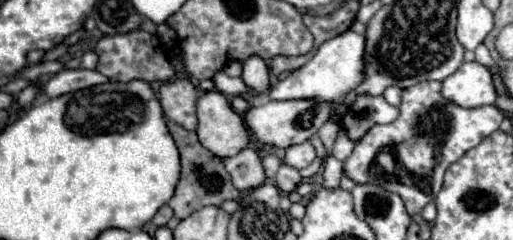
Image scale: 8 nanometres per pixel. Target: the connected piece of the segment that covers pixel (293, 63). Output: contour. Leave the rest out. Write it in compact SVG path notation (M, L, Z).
M310 51L308 55L302 55L302 57L274 57L274 59L270 61L270 71L272 71L274 75L280 75L280 73L284 73L284 71L296 71L296 69L300 69L306 61L310 61L312 55L314 55L314 53Z

